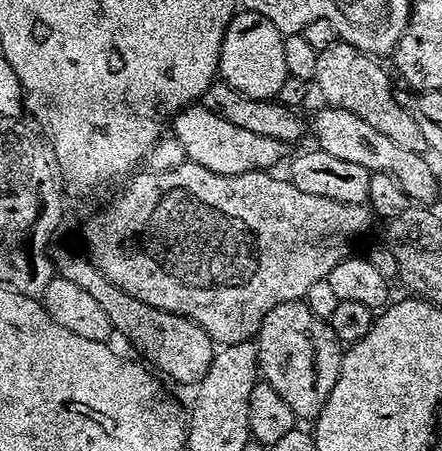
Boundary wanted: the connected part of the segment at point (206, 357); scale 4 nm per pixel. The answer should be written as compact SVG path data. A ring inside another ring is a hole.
M60 250L56 254L55 251L54 270L59 277L70 280L70 284L78 284L82 292L90 292L90 296L98 300L102 312L110 316L113 331L117 335L121 334L141 354L139 357L145 363L153 362L148 364L157 371L160 369L166 377L173 378L176 382L197 384L206 376L214 355L214 343L197 322L180 314L173 314L170 310L159 310L130 296L113 282L108 282L104 273L92 263L87 253L75 254L72 250Z

